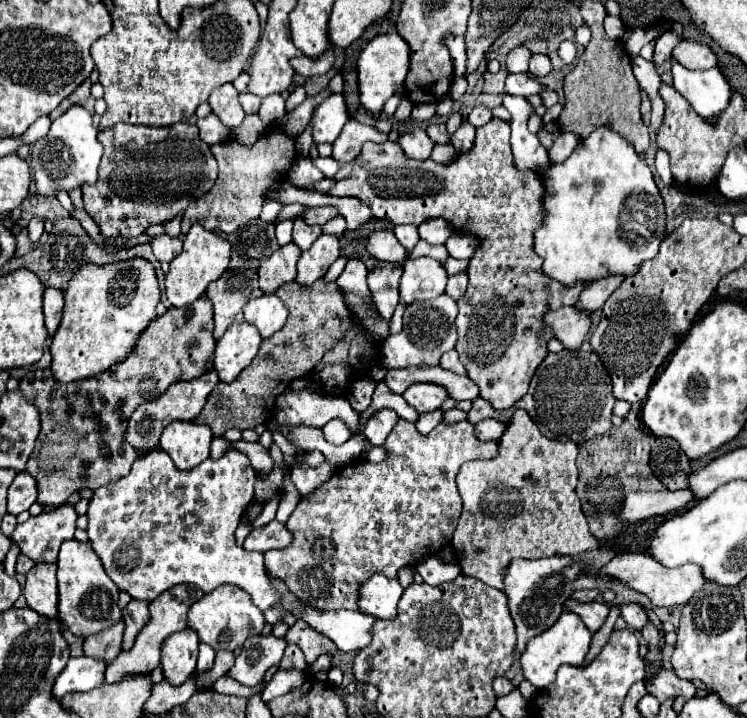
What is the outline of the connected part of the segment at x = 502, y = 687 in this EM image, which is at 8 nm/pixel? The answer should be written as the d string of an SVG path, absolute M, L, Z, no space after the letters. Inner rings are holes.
M497 677L497 679L493 681L493 691L495 691L495 695L497 695L497 697L507 695L513 687L515 687L515 685L513 685L509 679L505 679L505 677Z

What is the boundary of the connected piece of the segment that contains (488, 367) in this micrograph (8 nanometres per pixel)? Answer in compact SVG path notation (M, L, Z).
M491 119L487 125L477 129L473 149L461 153L449 165L439 165L431 159L425 161L409 159L405 157L401 147L391 141L385 143L367 141L365 149L361 149L357 157L353 173L347 179L337 181L329 189L331 195L359 197L363 203L371 207L375 217L389 219L395 225L399 223L421 225L427 219L441 217L449 221L457 231L473 233L473 237L479 239L479 247L467 265L467 277L469 277L467 291L457 301L459 315L455 325L459 331L459 339L455 349L469 373L469 379L479 385L481 397L487 399L499 411L509 409L527 393L533 373L549 355L547 343L555 335L553 329L543 321L543 317L549 311L557 311L565 305L575 305L579 293L587 287L585 281L577 281L575 285L567 287L543 273L541 259L533 251L533 233L537 227L541 227L545 217L545 209L543 209L545 187L539 173L531 169L521 171L515 165L509 137L511 137L511 125L503 119Z

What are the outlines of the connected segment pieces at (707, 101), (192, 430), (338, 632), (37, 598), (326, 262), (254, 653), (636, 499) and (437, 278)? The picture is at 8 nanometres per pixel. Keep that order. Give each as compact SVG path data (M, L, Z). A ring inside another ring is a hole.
M671 59L671 73L673 87L691 103L691 107L701 117L707 117L711 121L729 103L731 87L719 67L711 71L691 71L687 67L681 67L677 59Z
M173 421L161 435L161 447L179 469L193 469L209 457L213 433L195 421Z
M303 603L293 605L293 613L319 633L325 633L339 651L359 651L373 641L373 627L377 621L373 615L345 609L337 613L321 613Z
M37 563L29 569L23 595L27 605L41 615L57 617L57 565L55 563Z
M321 235L307 251L303 251L297 263L297 281L301 285L313 285L321 279L331 263L339 257L339 239L335 235Z
M253 635L241 647L235 665L229 669L229 677L237 679L241 685L255 687L263 681L267 669L279 665L287 643L275 635Z
M689 489L665 491L665 493L631 493L623 501L621 517L627 521L641 521L657 515L683 511L693 501Z
M407 259L403 263L401 277L401 299L409 305L415 301L437 299L445 293L447 271L439 261L433 259Z

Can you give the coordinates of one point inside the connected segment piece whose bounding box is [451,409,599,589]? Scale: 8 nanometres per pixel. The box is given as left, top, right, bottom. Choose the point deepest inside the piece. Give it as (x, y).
(522, 504)

